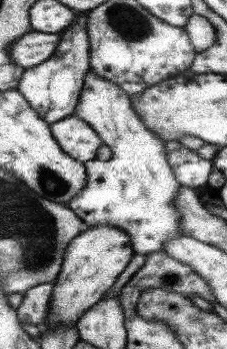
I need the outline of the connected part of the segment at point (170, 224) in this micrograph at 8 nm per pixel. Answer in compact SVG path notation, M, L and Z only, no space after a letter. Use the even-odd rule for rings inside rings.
M90 69L89 73L85 75L79 103L77 103L73 114L83 119L97 132L101 141L111 149L112 157L109 158L109 161L99 161L95 158L84 163L87 183L81 189L81 192L67 204L67 207L89 229L101 225L111 225L125 231L131 239L131 248L135 250L135 255L163 252L163 245L166 245L167 241L182 237L180 214L174 205L179 194L180 183L169 165L168 153L165 151L165 141L162 141L157 134L151 132L143 124L131 105L130 96L119 85L99 77L93 69Z

